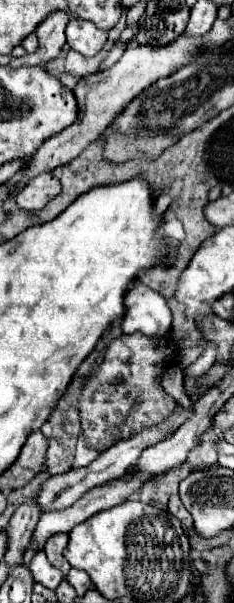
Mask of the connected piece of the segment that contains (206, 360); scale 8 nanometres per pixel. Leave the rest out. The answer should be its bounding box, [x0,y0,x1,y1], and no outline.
[185,342,217,376]

